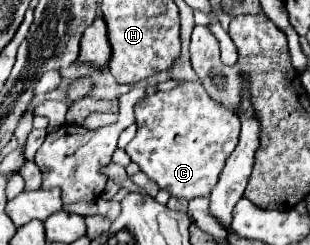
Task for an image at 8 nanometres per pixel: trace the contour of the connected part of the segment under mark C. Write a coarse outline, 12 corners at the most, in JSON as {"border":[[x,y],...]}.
{"border":[[199,81],[137,103],[125,147],[177,199],[207,197],[239,141]]}

